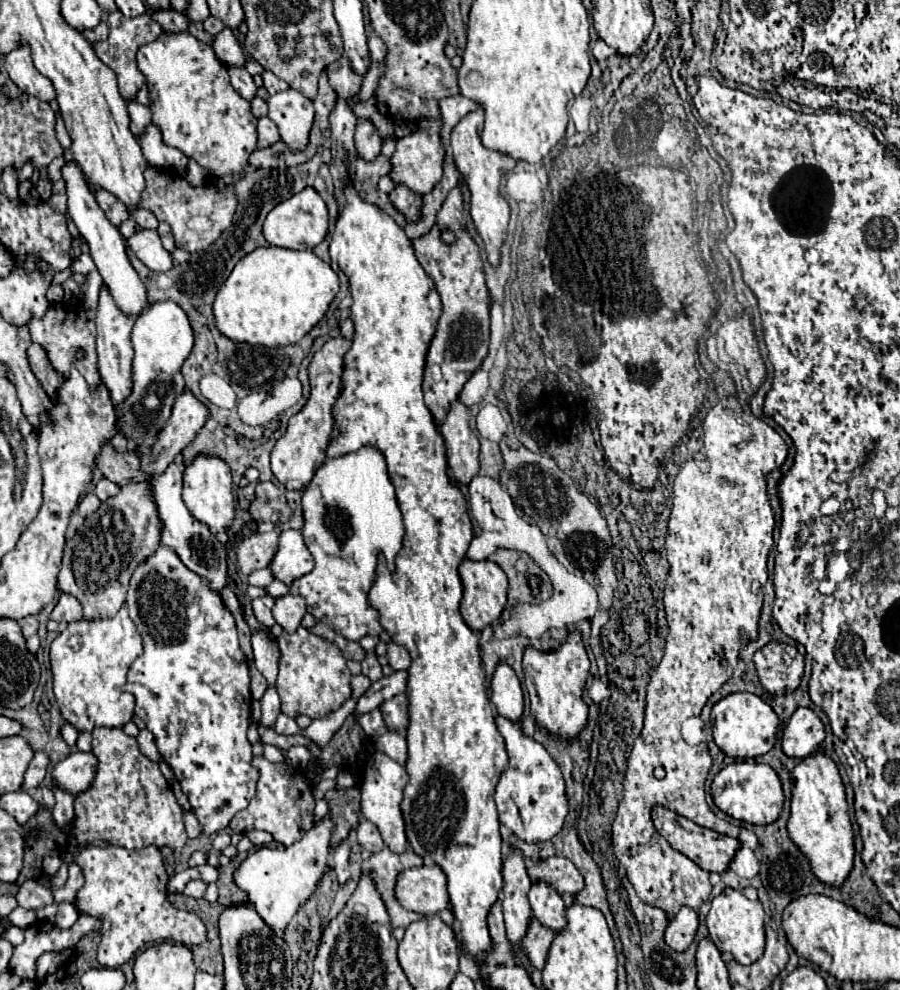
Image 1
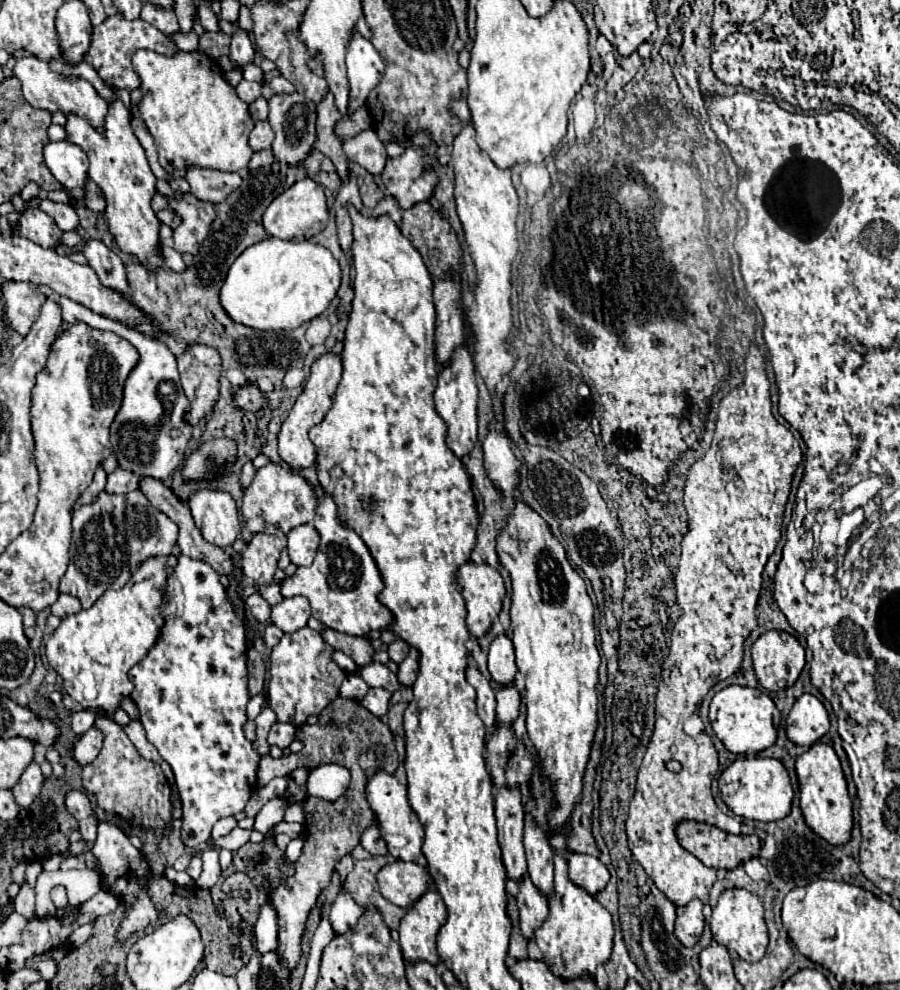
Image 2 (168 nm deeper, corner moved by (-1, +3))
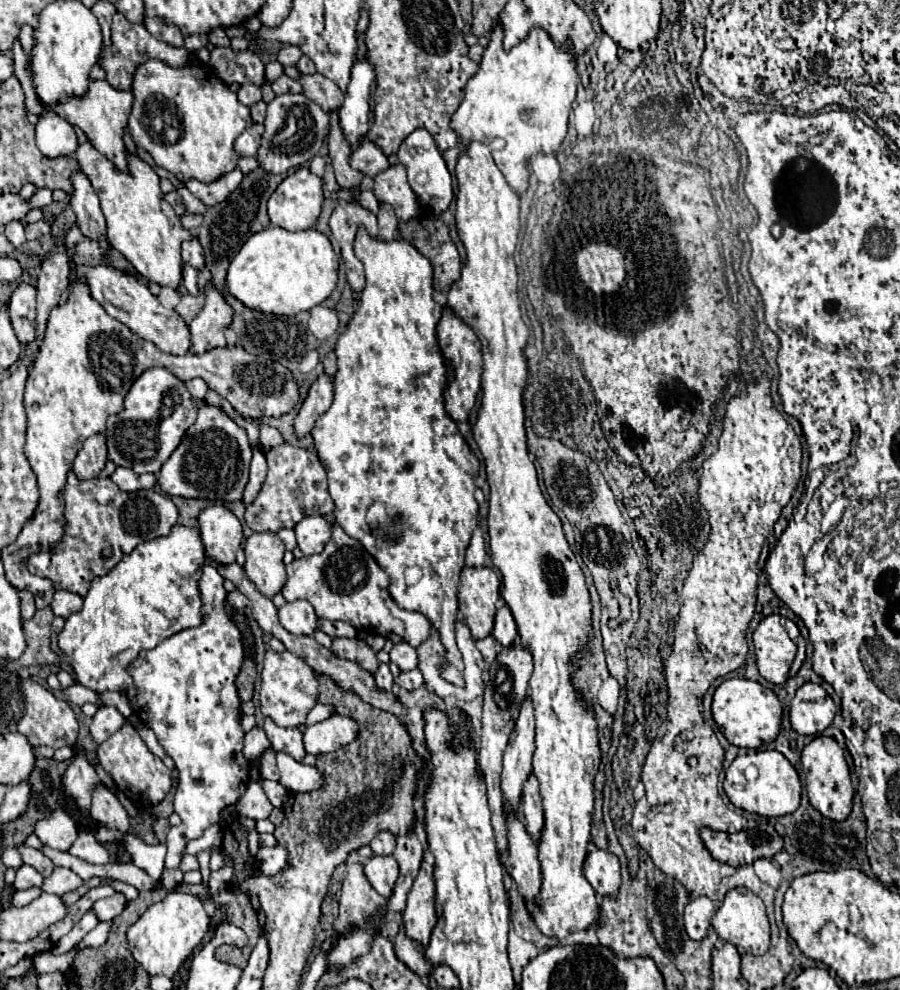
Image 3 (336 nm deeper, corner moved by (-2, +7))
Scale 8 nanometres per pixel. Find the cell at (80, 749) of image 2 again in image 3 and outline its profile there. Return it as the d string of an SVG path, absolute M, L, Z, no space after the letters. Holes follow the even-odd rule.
M99 706L97 714L93 716L91 724L91 736L97 744L105 742L111 734L115 734L127 720L121 716L121 712L113 706Z

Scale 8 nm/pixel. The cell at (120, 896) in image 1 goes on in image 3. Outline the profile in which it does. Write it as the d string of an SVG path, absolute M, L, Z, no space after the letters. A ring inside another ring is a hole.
M101 782L93 788L91 794L91 816L107 828L117 828L121 832L127 832L129 828L129 814L125 812L117 796Z

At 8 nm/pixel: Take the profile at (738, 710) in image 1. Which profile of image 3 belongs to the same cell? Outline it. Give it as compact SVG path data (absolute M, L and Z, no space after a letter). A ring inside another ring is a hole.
M725 680L713 694L713 718L717 722L717 728L733 746L739 748L759 748L763 744L773 742L781 728L781 716L783 710L775 692L753 680Z

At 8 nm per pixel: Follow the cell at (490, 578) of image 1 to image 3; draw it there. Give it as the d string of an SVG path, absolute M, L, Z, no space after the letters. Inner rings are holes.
M463 568L461 572L459 612L471 628L473 640L481 640L493 630L499 586L501 582L491 568Z

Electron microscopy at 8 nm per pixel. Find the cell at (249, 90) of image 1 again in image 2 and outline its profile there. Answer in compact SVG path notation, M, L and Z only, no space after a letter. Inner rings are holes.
M240 80L240 84L236 86L236 92L244 102L250 104L260 96L260 84L258 82L248 82L248 80Z

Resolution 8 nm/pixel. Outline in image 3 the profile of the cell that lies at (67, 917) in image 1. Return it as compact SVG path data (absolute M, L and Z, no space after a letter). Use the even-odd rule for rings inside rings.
M55 868L53 874L43 882L43 890L49 894L63 896L71 890L77 890L81 884L83 884L83 880L75 872L67 870L67 868Z

